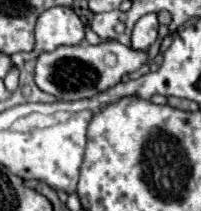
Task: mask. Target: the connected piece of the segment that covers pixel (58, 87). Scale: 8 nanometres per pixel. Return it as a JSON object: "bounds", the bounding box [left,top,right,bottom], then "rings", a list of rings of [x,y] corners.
{"bounds":[36,41,148,101],"rings":[[[86,41],[80,45],[64,45],[50,53],[38,55],[36,61],[36,85],[52,93],[60,101],[76,101],[84,97],[96,95],[96,91],[106,91],[116,85],[122,75],[128,75],[148,59],[146,51],[134,51],[132,47],[120,45],[118,41],[104,41],[100,45],[88,45]]]}

